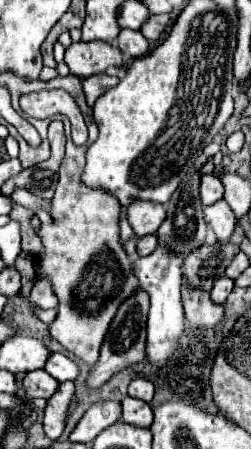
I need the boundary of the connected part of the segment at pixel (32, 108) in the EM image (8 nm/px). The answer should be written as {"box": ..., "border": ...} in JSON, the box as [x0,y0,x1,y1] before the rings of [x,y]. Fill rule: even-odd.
{"box":[22,89,88,146],"border":[[[62,89],[54,91],[38,91],[28,93],[22,97],[22,111],[34,117],[34,119],[46,119],[52,115],[66,115],[72,125],[72,141],[82,146],[88,139],[88,129],[84,123],[84,117],[76,105],[76,101],[70,97],[70,93]]]}

